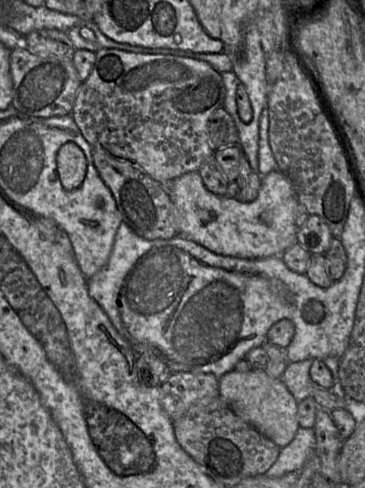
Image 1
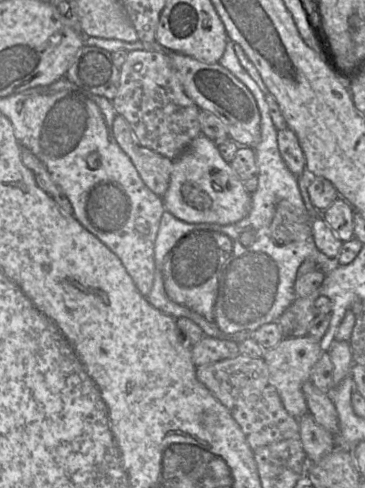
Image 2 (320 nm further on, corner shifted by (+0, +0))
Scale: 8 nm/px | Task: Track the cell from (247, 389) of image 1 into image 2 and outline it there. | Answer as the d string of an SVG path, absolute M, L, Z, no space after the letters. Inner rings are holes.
M309 335L294 338L284 337L274 348L264 352L263 359L268 367L270 383L277 390L284 408L296 419L300 419L308 413L302 386L310 380L311 371L322 353L320 343Z

